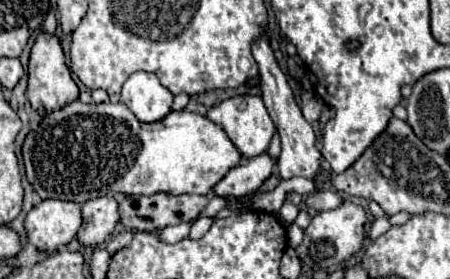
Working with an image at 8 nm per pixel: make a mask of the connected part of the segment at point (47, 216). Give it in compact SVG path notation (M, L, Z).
M46 199L26 215L28 241L42 253L68 245L82 225L82 205L74 201Z

